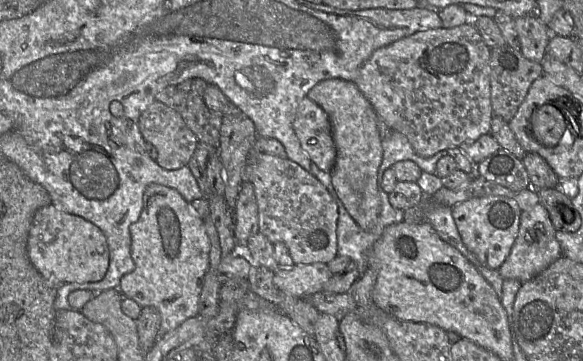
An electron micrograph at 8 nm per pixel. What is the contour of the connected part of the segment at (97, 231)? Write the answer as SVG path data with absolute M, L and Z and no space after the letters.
M53 204L34 214L27 253L33 266L52 284L98 282L109 267L109 248L102 230L80 216L58 210Z

